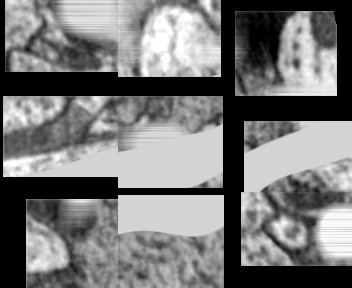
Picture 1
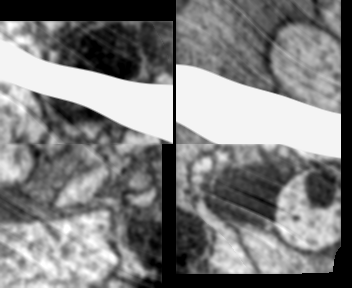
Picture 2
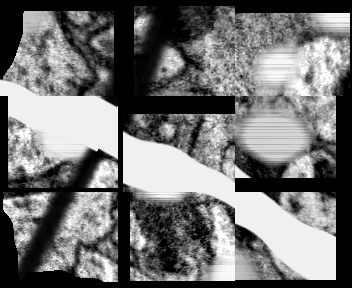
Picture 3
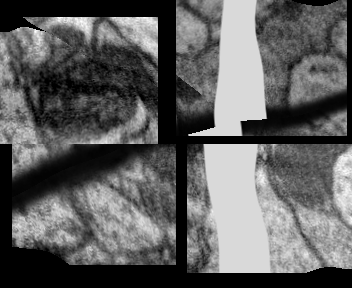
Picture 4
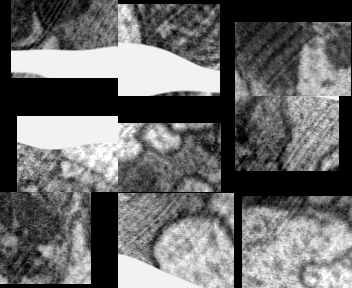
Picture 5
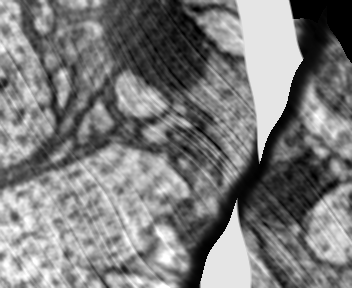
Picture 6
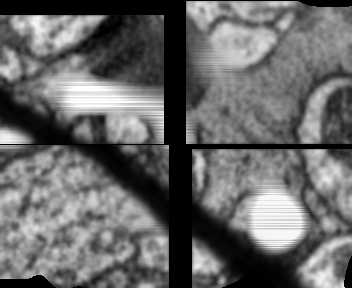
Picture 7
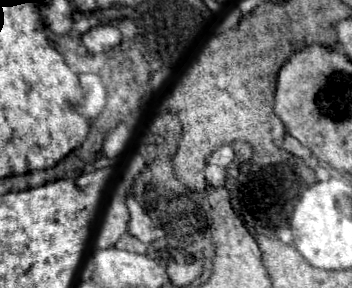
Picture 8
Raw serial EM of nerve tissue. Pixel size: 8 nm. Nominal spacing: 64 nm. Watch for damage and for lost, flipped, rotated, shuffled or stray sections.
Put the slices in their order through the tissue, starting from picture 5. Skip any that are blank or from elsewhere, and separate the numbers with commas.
5, 4, 2, 1, 3, 8, 6, 7

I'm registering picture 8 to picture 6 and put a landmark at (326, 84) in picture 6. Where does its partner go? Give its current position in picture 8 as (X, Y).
(323, 95)

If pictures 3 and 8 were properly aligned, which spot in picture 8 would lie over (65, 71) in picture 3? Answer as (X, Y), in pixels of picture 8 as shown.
(50, 78)

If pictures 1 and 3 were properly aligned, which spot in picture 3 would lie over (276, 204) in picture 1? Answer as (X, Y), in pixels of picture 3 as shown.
(86, 64)

